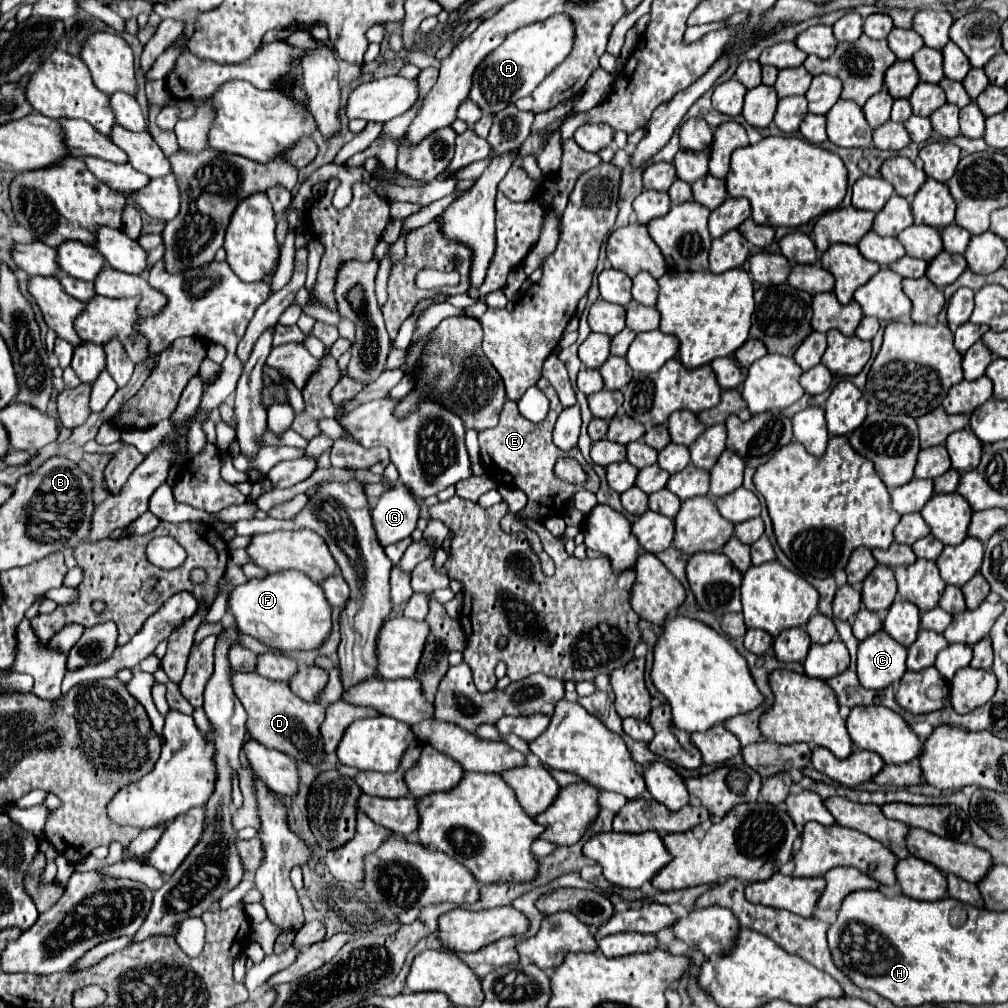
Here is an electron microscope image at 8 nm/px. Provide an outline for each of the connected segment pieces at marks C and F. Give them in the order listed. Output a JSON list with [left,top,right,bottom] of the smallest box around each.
[[858,630,906,690],[228,570,332,652]]

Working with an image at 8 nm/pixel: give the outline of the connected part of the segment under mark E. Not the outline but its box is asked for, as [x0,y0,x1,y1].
[478,378,600,574]

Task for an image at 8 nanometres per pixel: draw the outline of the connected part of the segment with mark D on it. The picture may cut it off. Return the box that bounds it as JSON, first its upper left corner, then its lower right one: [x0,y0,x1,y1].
[230,672,324,762]

